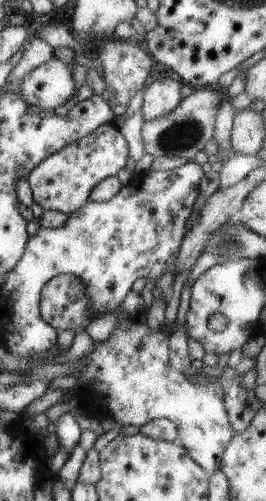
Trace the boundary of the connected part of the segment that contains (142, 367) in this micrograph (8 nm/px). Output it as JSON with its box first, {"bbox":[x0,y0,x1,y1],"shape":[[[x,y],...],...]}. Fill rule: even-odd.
{"bbox":[73,317,234,473],"shape":[[[119,317],[117,327],[103,343],[94,343],[93,351],[79,361],[73,376],[92,388],[93,409],[107,409],[109,415],[121,425],[135,425],[142,427],[145,423],[158,418],[168,418],[177,425],[177,438],[174,443],[183,447],[189,457],[193,459],[205,472],[213,473],[220,469],[221,455],[228,442],[234,437],[225,407],[223,405],[223,391],[216,380],[211,383],[191,383],[181,372],[171,369],[168,365],[168,337],[162,332],[151,331],[145,320],[138,322],[137,317]]]}

